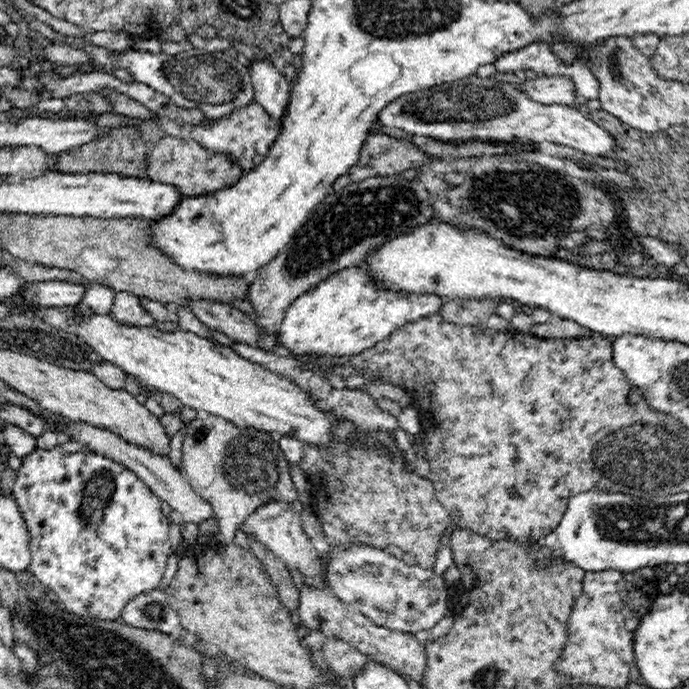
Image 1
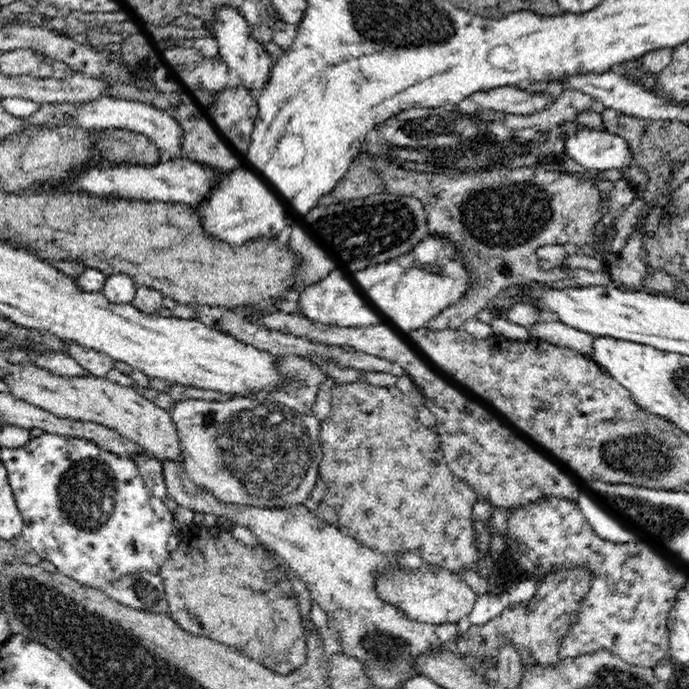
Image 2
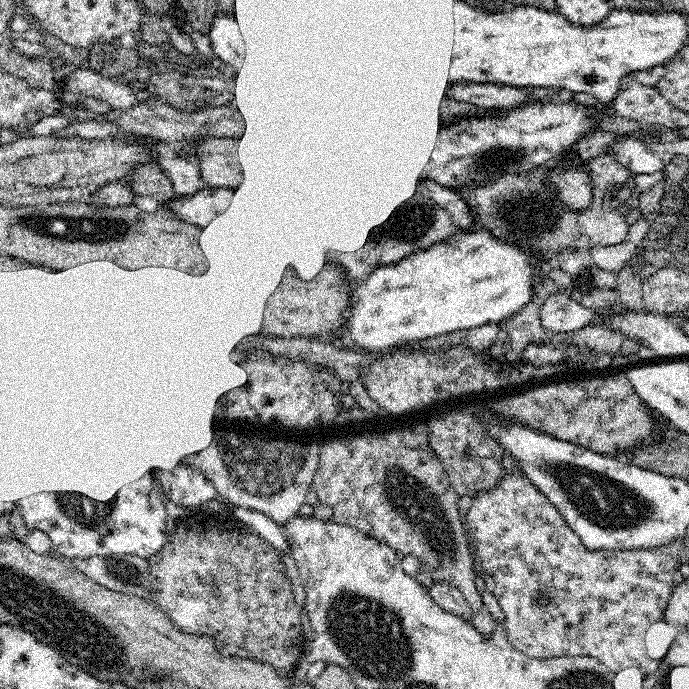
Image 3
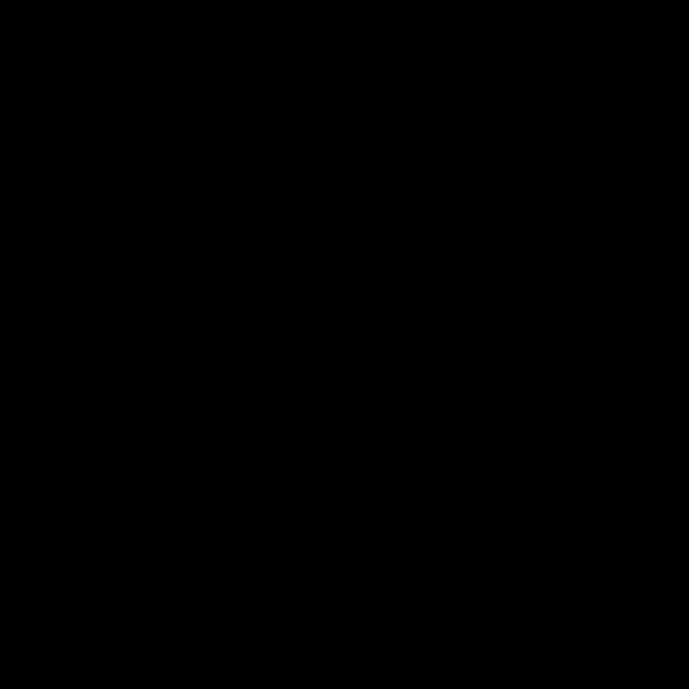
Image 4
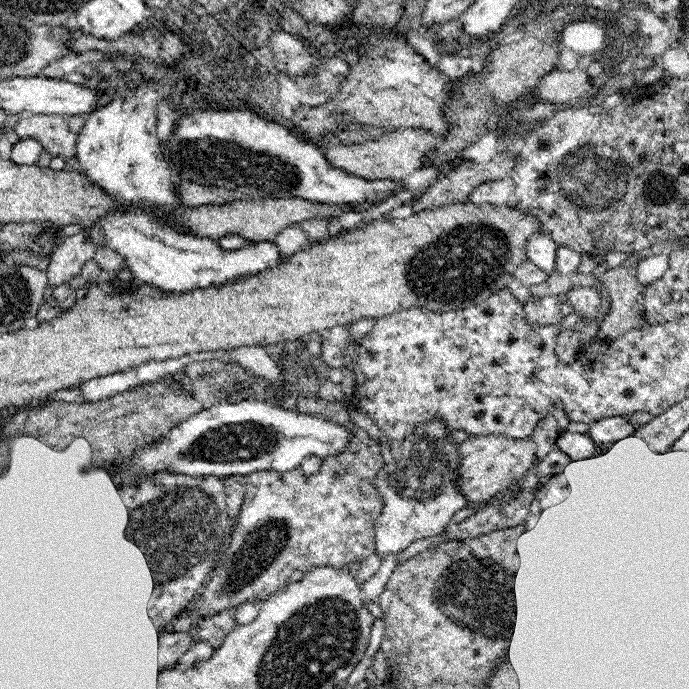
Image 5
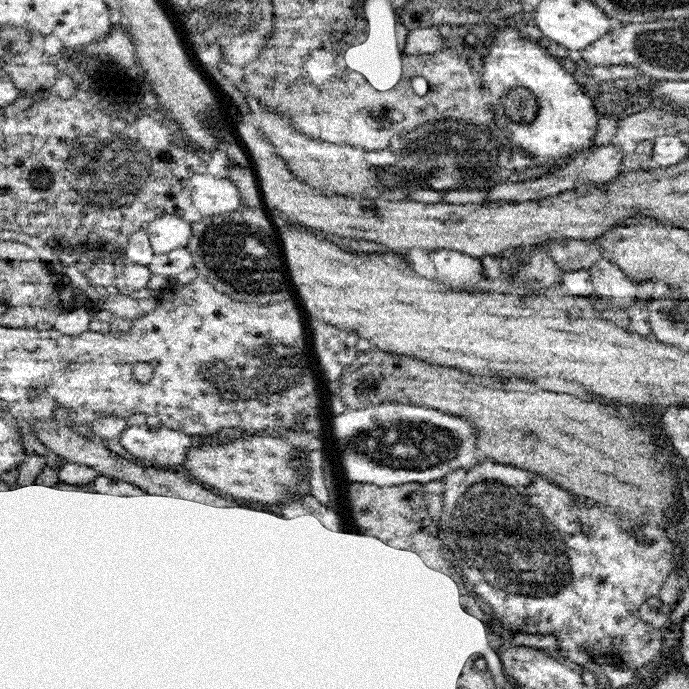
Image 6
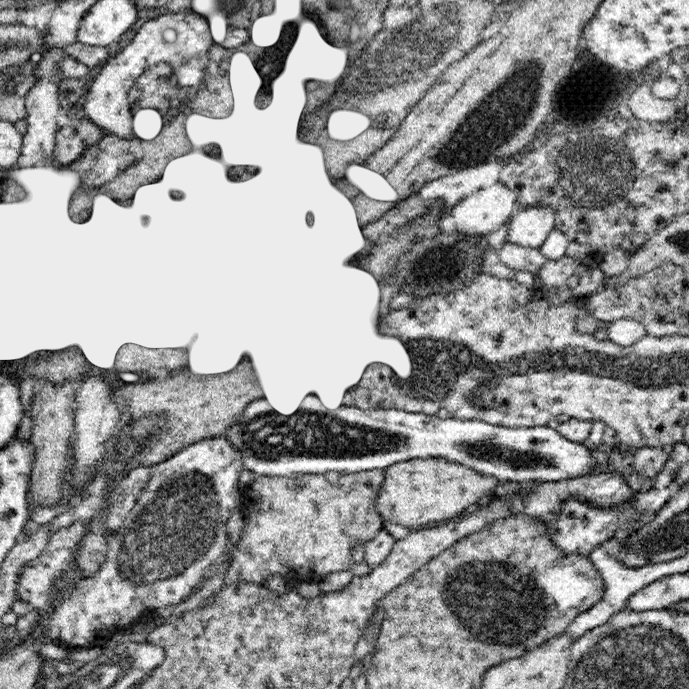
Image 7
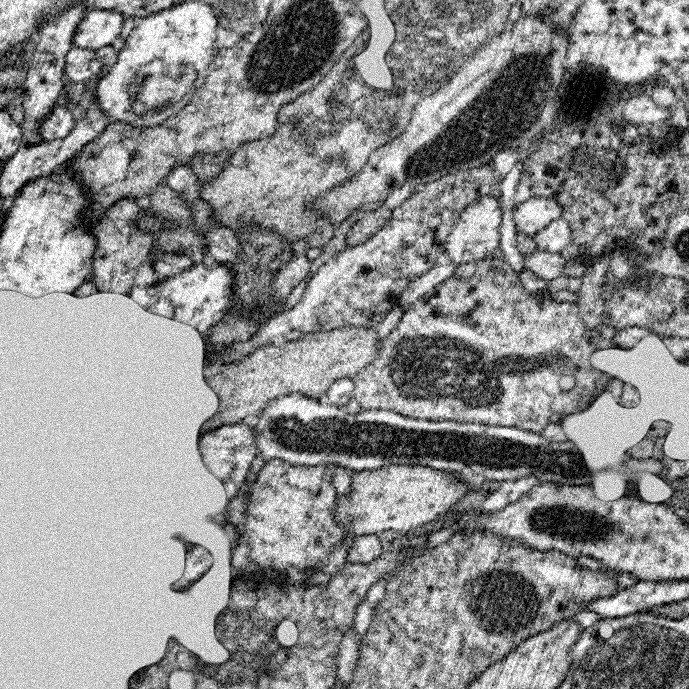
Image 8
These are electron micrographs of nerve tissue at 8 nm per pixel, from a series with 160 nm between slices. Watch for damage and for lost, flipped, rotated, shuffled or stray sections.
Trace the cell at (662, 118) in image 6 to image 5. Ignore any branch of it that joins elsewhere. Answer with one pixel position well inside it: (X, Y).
(51, 132)

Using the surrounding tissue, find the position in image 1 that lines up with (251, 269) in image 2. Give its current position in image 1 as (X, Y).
(245, 283)

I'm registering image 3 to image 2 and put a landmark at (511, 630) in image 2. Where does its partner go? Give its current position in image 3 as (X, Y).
(492, 626)

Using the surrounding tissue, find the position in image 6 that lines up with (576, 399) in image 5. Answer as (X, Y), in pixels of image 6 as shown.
(122, 395)

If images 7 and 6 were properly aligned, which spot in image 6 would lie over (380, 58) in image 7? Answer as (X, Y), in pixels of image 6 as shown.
(292, 64)

